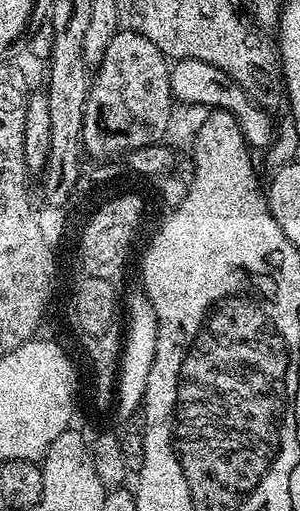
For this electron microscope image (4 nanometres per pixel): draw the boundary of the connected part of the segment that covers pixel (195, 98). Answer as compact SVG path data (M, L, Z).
M180 59L169 71L169 92L185 105L206 105L209 111L224 111L241 124L250 150L265 149L273 141L273 121L270 110L256 105L237 81L231 80L219 67L203 59Z

